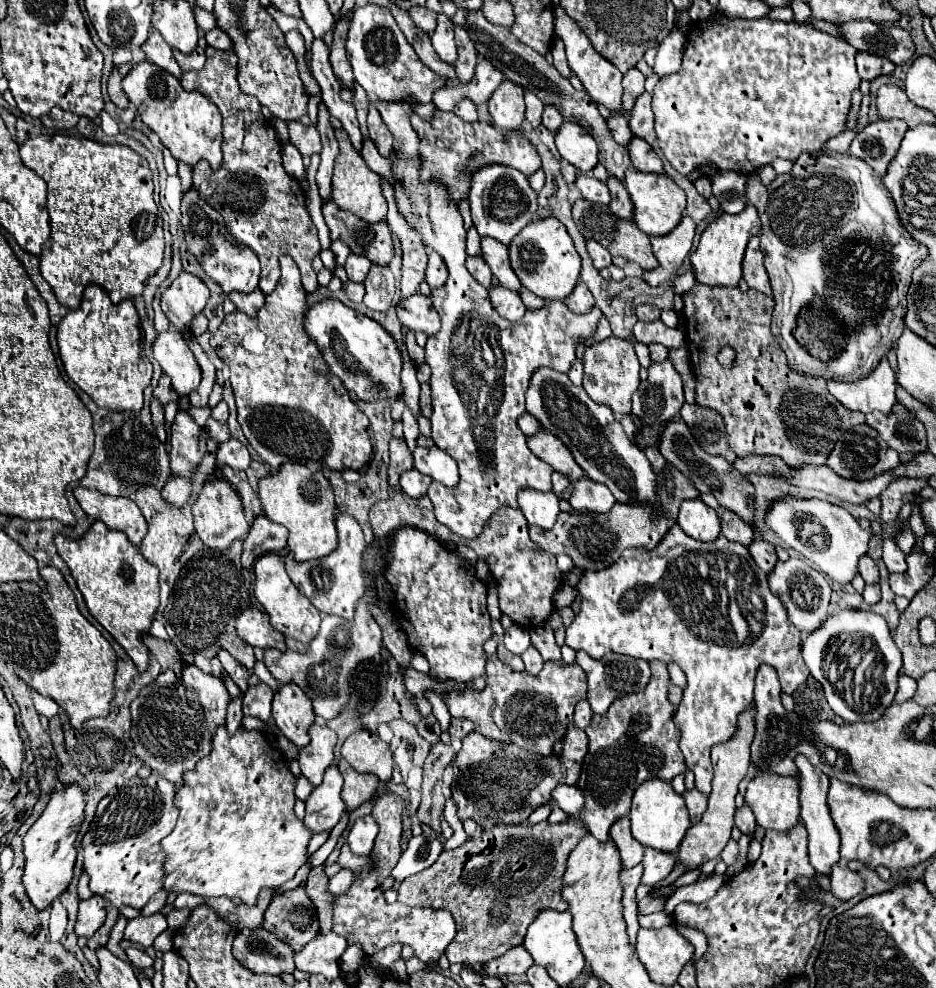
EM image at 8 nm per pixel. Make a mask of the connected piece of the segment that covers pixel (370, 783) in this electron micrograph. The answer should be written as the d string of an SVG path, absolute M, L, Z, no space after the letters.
M339 759L337 763L341 775L345 777L345 785L343 785L343 797L345 797L345 805L347 809L357 809L363 801L367 801L369 797L375 795L377 787L379 787L379 779L369 775L369 773L357 773L355 769L351 769L351 765L345 759Z

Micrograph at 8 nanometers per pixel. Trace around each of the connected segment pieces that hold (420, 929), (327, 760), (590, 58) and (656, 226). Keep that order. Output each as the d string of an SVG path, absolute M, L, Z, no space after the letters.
M371 871L363 881L355 879L347 895L335 899L333 931L345 937L349 943L361 945L369 957L393 943L401 943L401 945L411 945L415 949L415 955L423 963L427 963L439 959L445 953L447 945L455 937L455 921L447 911L441 909L417 909L417 907L401 905L399 901L387 903L383 891L379 889L375 871Z
M313 725L309 729L311 743L301 749L299 765L301 773L309 779L311 785L321 785L325 769L333 763L333 749L337 743L335 731L331 731L327 725Z
M555 7L553 11L555 15L555 33L563 39L565 43L565 51L567 51L567 59L569 59L569 67L571 71L581 79L581 83L585 85L585 91L591 95L593 101L597 101L599 105L605 105L607 109L611 109L613 113L617 115L625 115L621 111L621 97L623 97L623 85L621 85L621 71L617 71L605 57L601 57L591 41L585 37L585 33L577 27L577 23L573 19L569 19L569 15L561 9L561 7Z
M629 167L625 171L625 187L633 201L633 221L643 233L647 233L649 237L667 235L669 231L673 231L677 227L677 223L681 221L683 211L685 211L685 193L681 187L677 187L673 183L671 177L641 173L641 171Z

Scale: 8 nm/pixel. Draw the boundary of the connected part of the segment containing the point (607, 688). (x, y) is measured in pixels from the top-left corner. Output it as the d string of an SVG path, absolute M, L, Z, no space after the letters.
M577 651L575 661L582 669L585 669L588 683L587 701L591 703L593 713L599 713L599 715L605 715L609 705L617 697L633 695L633 693L639 693L641 689L645 689L645 685L649 683L649 677L651 677L649 663L645 659L635 659L629 655L611 653L611 661L601 661L601 659L593 659L584 651Z

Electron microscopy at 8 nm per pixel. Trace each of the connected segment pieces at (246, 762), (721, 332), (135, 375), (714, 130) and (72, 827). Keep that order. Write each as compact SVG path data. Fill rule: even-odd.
M221 725L211 741L211 753L207 757L203 757L195 769L191 771L185 771L183 773L183 785L177 787L177 793L175 793L175 805L179 807L179 819L177 819L177 825L175 829L161 841L161 847L165 851L165 889L169 893L193 893L193 895L199 895L199 897L239 897L245 905L255 905L257 903L257 895L263 887L277 887L285 881L289 881L295 871L307 861L307 845L309 845L309 839L311 839L311 833L305 829L303 821L297 819L295 811L293 811L293 805L295 805L295 775L289 771L289 761L281 755L279 749L275 749L267 735L263 731L249 731L245 729L243 725L237 729L235 735L229 735L227 727Z
M697 283L689 293L683 295L683 299L683 313L687 319L687 349L697 379L695 401L699 407L709 407L723 417L727 443L737 457L777 455L791 467L825 465L839 437L843 437L843 433L847 433L853 425L863 423L861 413L845 409L829 393L827 381L823 377L805 377L789 369L785 353L781 353L781 347L777 345L769 329L775 307L775 301L771 297L753 289L741 293L739 287L709 287ZM723 347L735 349L735 359L727 367L717 361L717 355Z
M89 284L81 305L65 315L57 329L59 353L65 371L101 409L137 411L143 405L143 389L151 385L153 367L143 349L141 321L133 301L111 303L109 293Z
M715 13L713 17L709 17L703 23L695 23L691 27L691 31L687 33L687 47L685 47L685 55L683 55L683 65L677 73L673 75L665 75L661 77L661 81L657 83L655 91L653 91L653 113L655 113L655 133L657 133L657 143L661 147L661 151L665 153L667 161L681 173L681 175L689 175L691 171L695 171L699 165L703 163L713 163L719 169L729 169L729 171L737 171L737 173L753 173L759 167L773 163L777 157L781 159L791 159L795 161L803 151L819 151L821 145L829 139L835 137L843 131L845 121L847 121L847 113L851 107L851 95L855 89L859 89L859 75L855 69L855 49L843 41L837 39L829 33L817 31L811 25L801 25L801 23L783 23L783 21L769 21L767 17L761 19L729 19L723 17L719 13Z
M79 785L63 787L61 791L53 791L45 811L35 821L35 825L23 837L25 845L25 873L23 873L23 887L31 903L41 911L51 905L69 885L73 877L75 865L75 837L85 819L85 793Z

